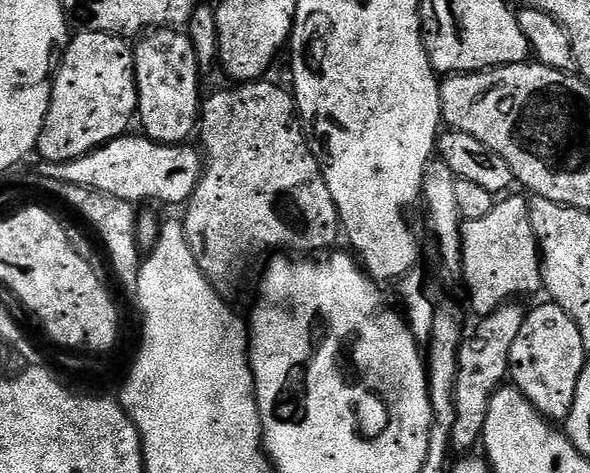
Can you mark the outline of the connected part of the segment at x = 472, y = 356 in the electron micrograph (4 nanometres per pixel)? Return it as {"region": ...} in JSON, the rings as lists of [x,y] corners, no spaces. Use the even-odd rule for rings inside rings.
{"region":[[[506,305],[500,307],[495,313],[484,316],[480,320],[481,323],[477,327],[477,351],[469,351],[463,349],[457,358],[457,389],[456,389],[456,419],[455,428],[452,430],[452,441],[450,446],[454,452],[465,451],[461,453],[469,453],[476,444],[480,444],[487,421],[487,409],[489,403],[493,399],[493,392],[498,390],[506,382],[507,376],[510,374],[509,354],[511,353],[511,345],[515,341],[515,337],[519,337],[519,329],[521,322],[524,321],[526,312],[520,311],[519,308],[513,307],[517,305]]]}

